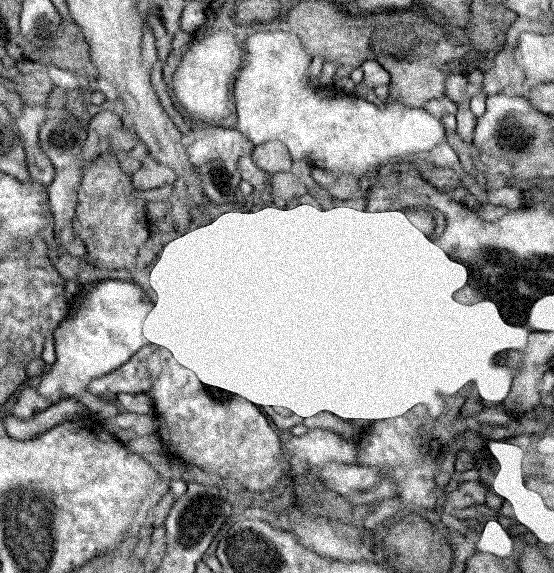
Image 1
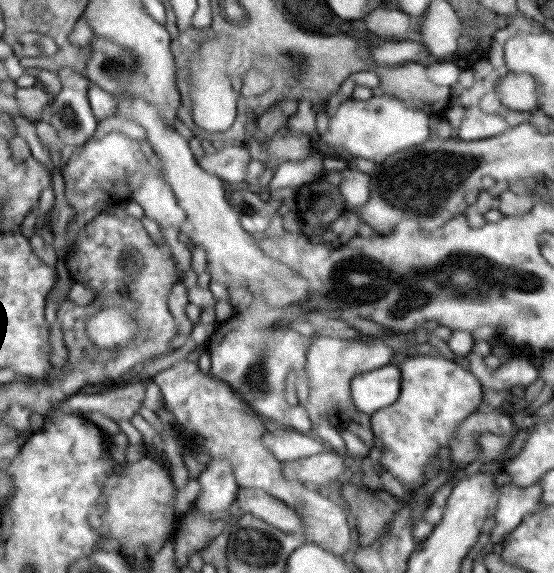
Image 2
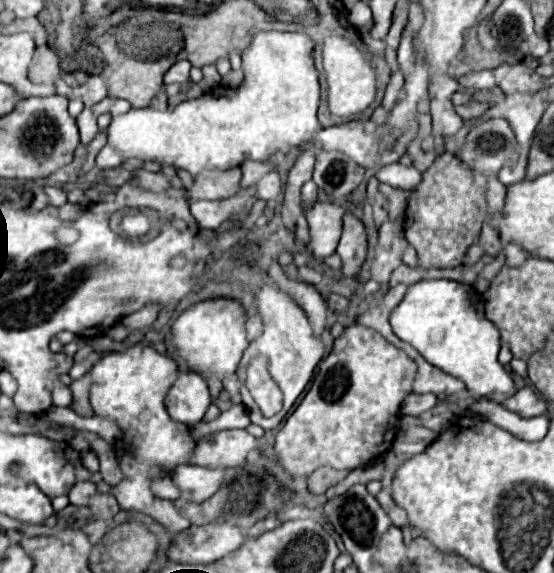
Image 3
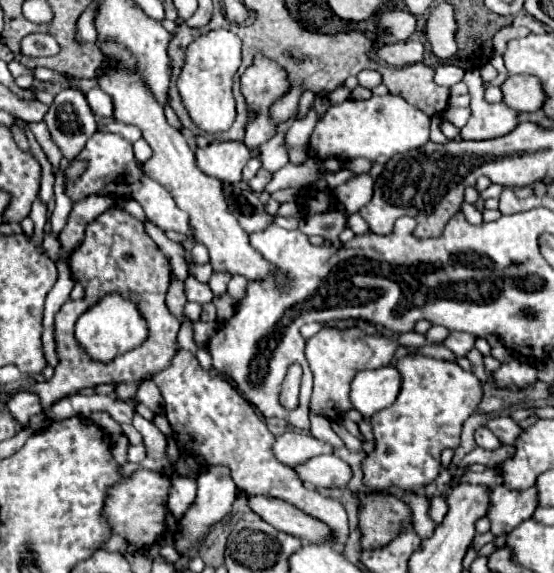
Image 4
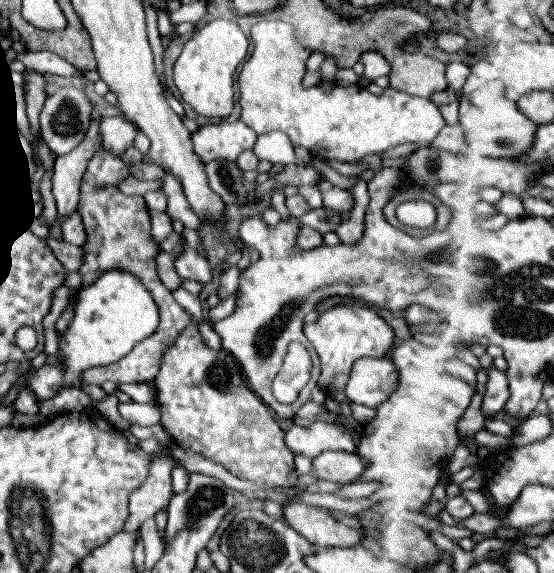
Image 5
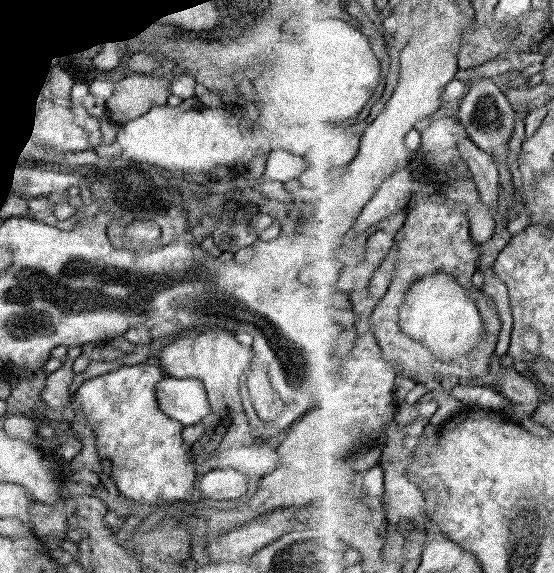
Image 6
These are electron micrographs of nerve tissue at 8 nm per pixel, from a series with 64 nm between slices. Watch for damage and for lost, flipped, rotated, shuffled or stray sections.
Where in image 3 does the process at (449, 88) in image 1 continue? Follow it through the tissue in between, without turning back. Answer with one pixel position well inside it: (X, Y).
(92, 93)

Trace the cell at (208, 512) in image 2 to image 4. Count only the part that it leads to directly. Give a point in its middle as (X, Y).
(215, 492)

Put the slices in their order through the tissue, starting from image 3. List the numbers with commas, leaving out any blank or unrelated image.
3, 1, 5, 6, 4, 2

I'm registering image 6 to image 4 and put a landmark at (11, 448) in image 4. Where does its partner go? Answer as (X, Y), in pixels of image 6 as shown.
(541, 438)

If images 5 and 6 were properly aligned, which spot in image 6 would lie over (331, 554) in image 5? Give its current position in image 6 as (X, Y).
(225, 572)

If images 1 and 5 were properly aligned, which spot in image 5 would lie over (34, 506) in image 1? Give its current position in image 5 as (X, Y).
(36, 496)

